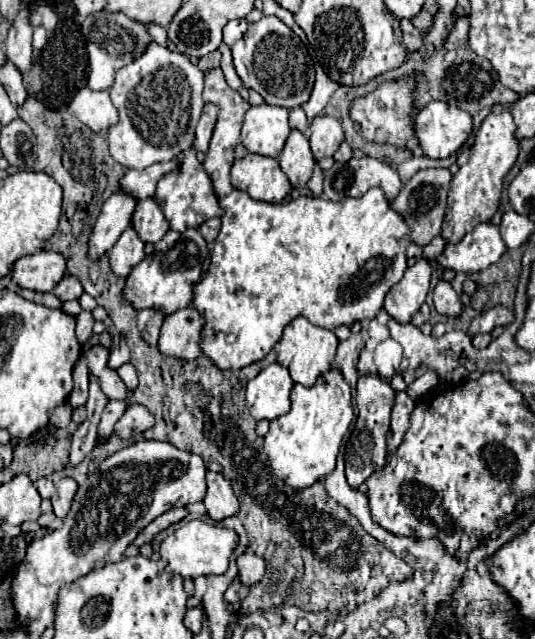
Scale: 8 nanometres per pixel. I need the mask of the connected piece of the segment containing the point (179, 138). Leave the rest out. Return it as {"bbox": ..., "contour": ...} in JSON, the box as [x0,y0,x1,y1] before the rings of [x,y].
{"bbox":[107,42,203,170],"contour":[[[153,42],[137,60],[133,60],[133,64],[127,64],[115,72],[115,80],[107,92],[119,112],[117,124],[107,132],[107,144],[111,156],[125,168],[141,170],[157,162],[169,162],[181,150],[193,146],[195,126],[203,112],[203,72],[185,54]]]}

